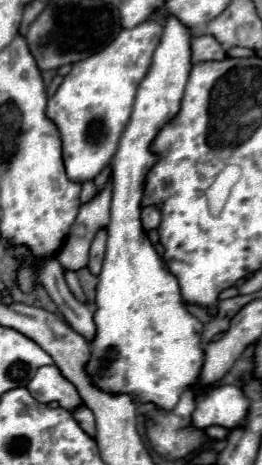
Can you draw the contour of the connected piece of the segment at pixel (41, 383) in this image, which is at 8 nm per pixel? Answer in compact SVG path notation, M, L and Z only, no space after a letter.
M42 366L28 384L28 392L42 404L58 402L64 410L74 412L82 406L76 388L60 374L56 366Z

